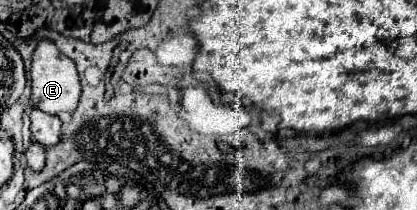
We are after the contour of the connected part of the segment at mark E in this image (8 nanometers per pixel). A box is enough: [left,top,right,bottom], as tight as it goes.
[32,39,82,115]

